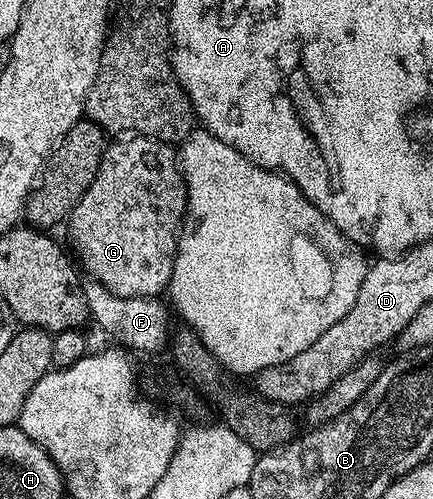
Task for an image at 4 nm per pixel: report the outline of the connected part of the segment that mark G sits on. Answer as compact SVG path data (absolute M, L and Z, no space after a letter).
M126 135L121 139L114 139L106 146L106 150L102 152L100 159L100 167L96 171L96 179L92 179L92 183L88 187L88 191L84 191L84 195L80 199L80 203L76 203L76 207L71 211L68 218L68 226L70 225L70 237L74 240L73 252L78 252L77 260L82 260L81 268L90 272L89 276L93 280L99 281L104 287L108 287L110 291L120 295L121 297L158 297L167 292L170 284L170 276L174 270L174 256L180 252L178 244L178 234L182 231L182 219L186 215L186 182L182 180L182 170L180 168L179 158L176 156L176 149L173 144L156 141L153 137L144 137L141 135Z

